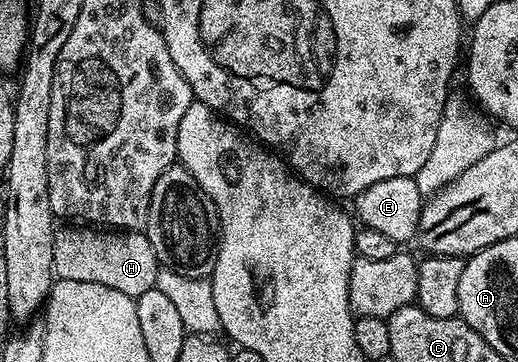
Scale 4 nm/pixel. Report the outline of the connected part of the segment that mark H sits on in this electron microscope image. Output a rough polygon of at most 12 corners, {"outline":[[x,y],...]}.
{"outline":[[64,226],[53,273],[130,297],[162,265],[140,230]]}

